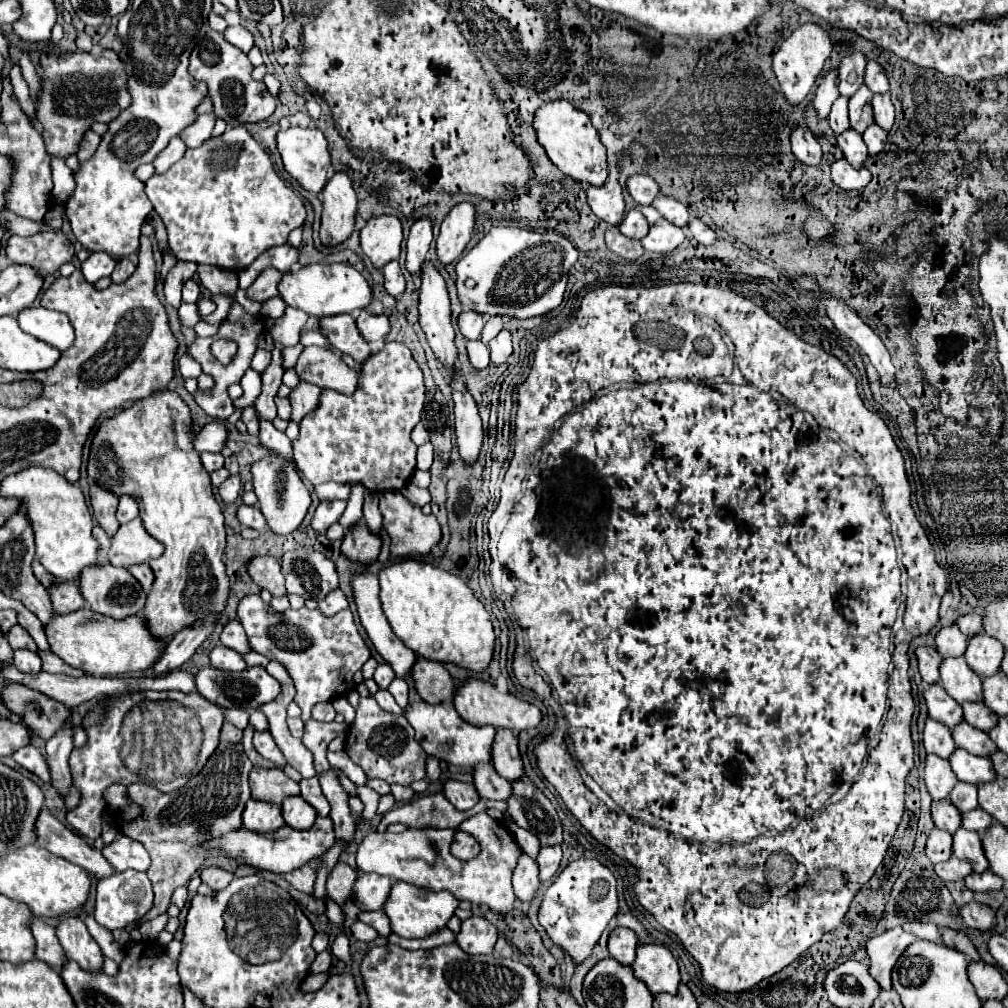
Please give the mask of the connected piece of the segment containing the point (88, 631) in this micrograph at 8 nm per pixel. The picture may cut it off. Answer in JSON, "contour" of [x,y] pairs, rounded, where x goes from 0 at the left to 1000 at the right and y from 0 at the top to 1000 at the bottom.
{"contour":[[[76,604],[68,610],[53,610],[53,614],[43,624],[55,650],[59,650],[66,660],[82,664],[86,670],[94,672],[146,666],[160,652],[166,640],[166,636],[154,634],[148,628],[144,616],[138,610],[114,616],[88,604]]]}

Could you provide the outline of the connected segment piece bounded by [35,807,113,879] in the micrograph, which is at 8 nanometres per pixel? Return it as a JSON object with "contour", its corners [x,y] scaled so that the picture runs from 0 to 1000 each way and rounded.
{"contour":[[[47,801],[41,803],[41,809],[35,814],[35,824],[37,824],[37,838],[51,844],[53,848],[63,850],[86,862],[96,872],[112,868],[112,860],[106,856],[100,844],[96,844],[94,840],[88,840],[80,832],[80,828],[72,826],[59,813],[55,813]]]}

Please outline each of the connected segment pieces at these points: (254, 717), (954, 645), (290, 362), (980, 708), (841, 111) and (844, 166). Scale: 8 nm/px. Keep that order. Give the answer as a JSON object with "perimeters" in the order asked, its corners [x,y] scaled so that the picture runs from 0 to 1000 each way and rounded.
{"perimeters":[[[[251,704],[247,710],[247,718],[250,719],[255,725],[266,725],[266,716],[263,709],[256,705]]],[[[941,620],[941,622],[936,622],[936,624],[930,628],[928,640],[930,640],[930,646],[932,646],[936,652],[951,652],[951,650],[957,648],[959,632],[951,626],[949,620]]],[[[295,340],[291,344],[283,344],[283,348],[281,348],[281,364],[289,366],[295,360],[295,354],[299,352],[299,348],[301,348],[299,340]]],[[[955,697],[953,701],[955,701],[955,713],[965,721],[979,727],[989,719],[989,709],[981,705],[981,701],[977,701],[975,697]]],[[[832,96],[826,106],[824,106],[824,112],[822,112],[822,124],[826,128],[828,134],[834,134],[836,130],[842,128],[842,116],[840,116],[840,100],[838,96]]],[[[832,158],[824,164],[824,180],[834,188],[834,189],[852,189],[864,180],[862,168],[846,168],[838,158]]]]}

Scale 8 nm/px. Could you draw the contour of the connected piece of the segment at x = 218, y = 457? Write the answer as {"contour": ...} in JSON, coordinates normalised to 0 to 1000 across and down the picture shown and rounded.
{"contour":[[[199,449],[199,459],[205,467],[213,467],[221,463],[221,451],[219,449]]]}

